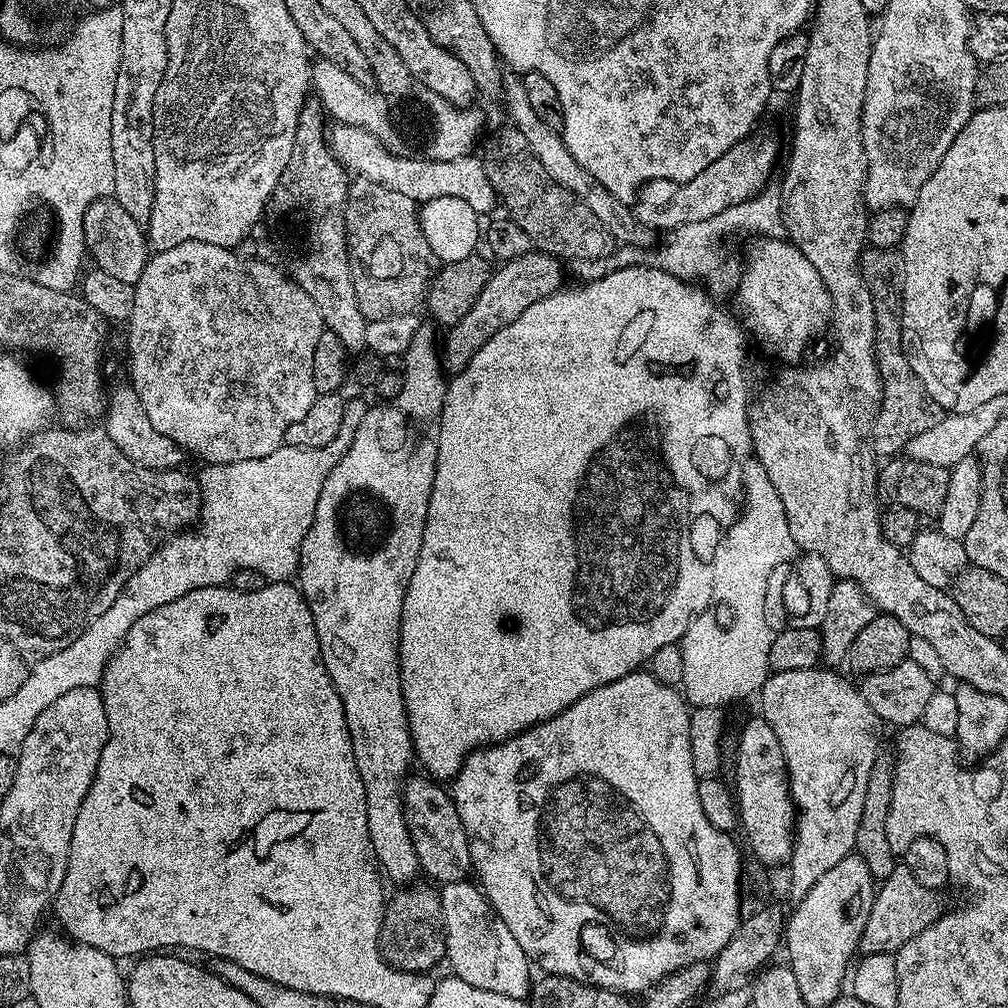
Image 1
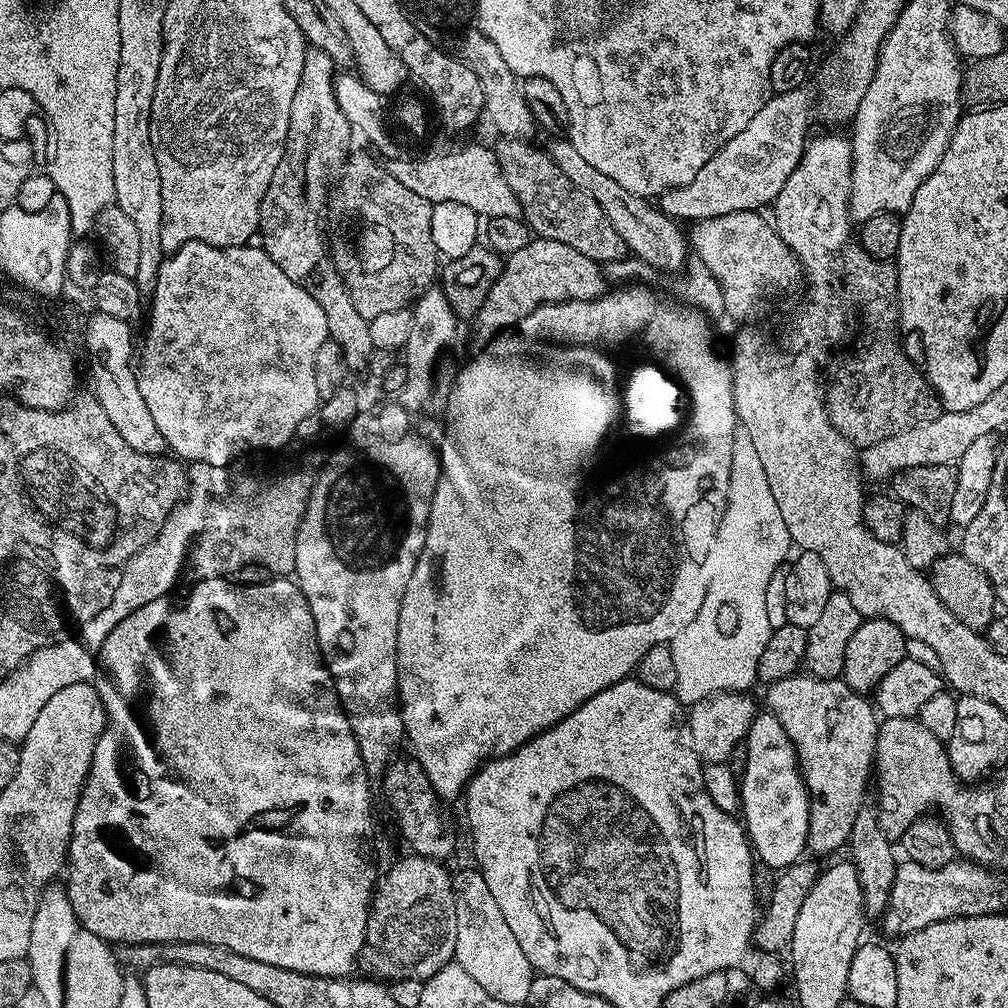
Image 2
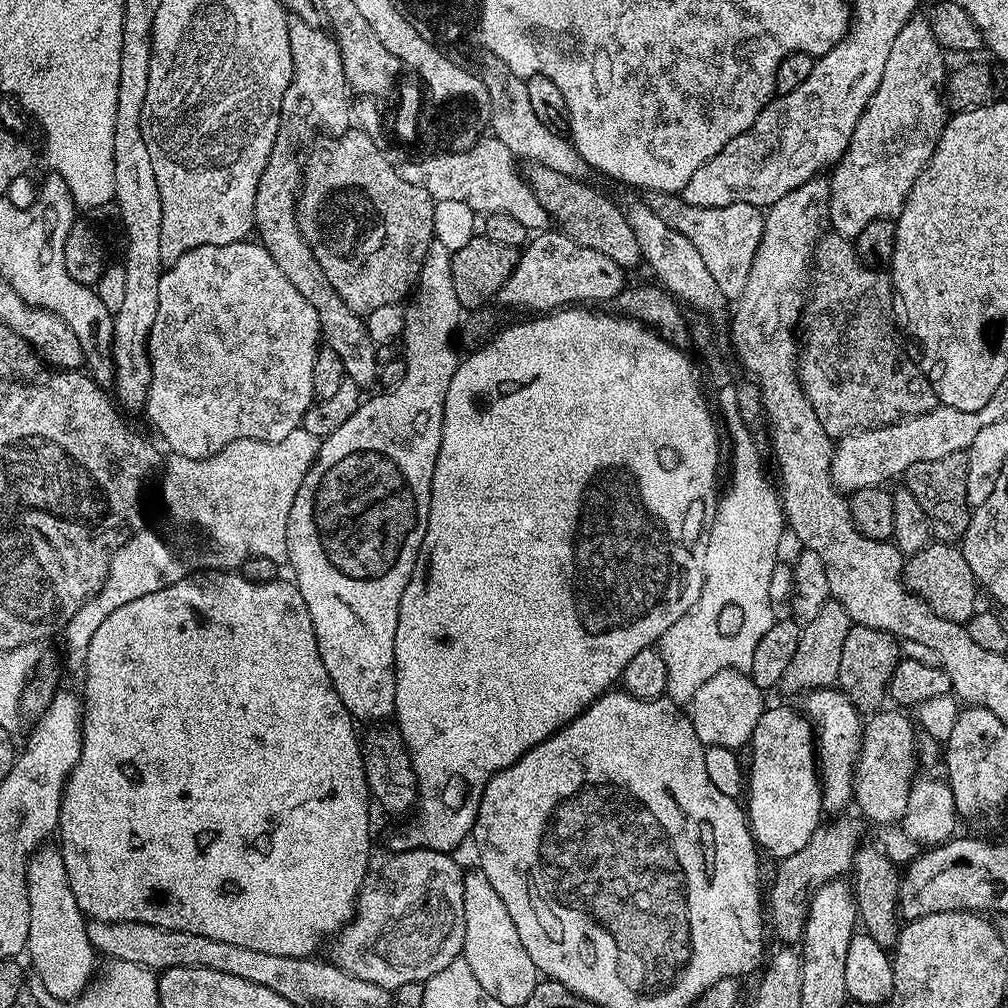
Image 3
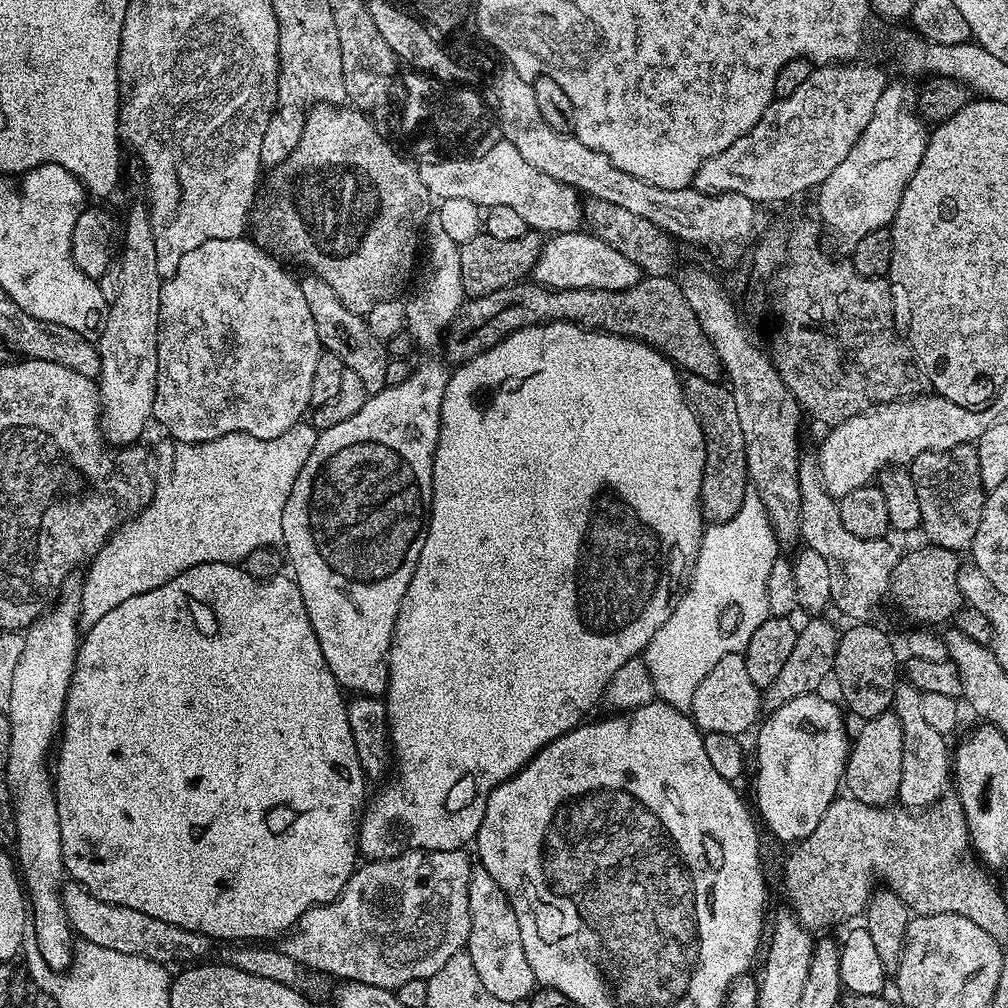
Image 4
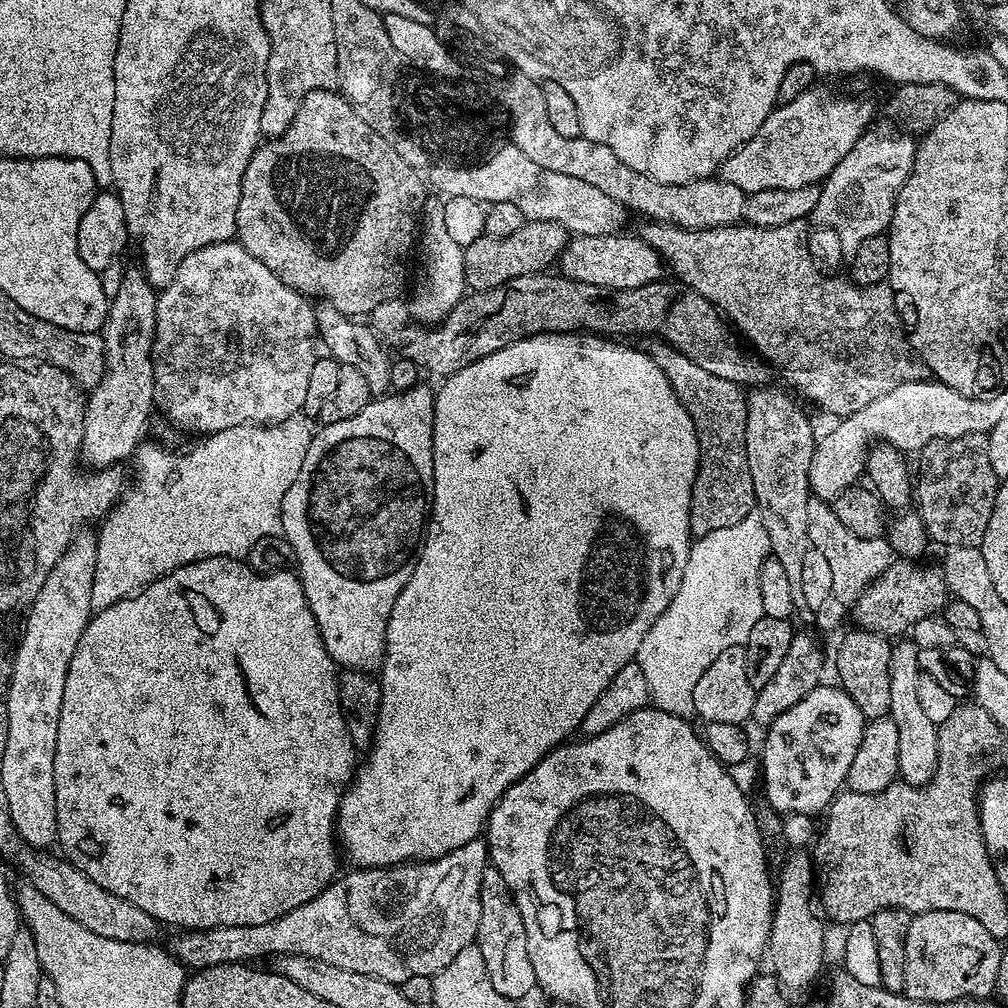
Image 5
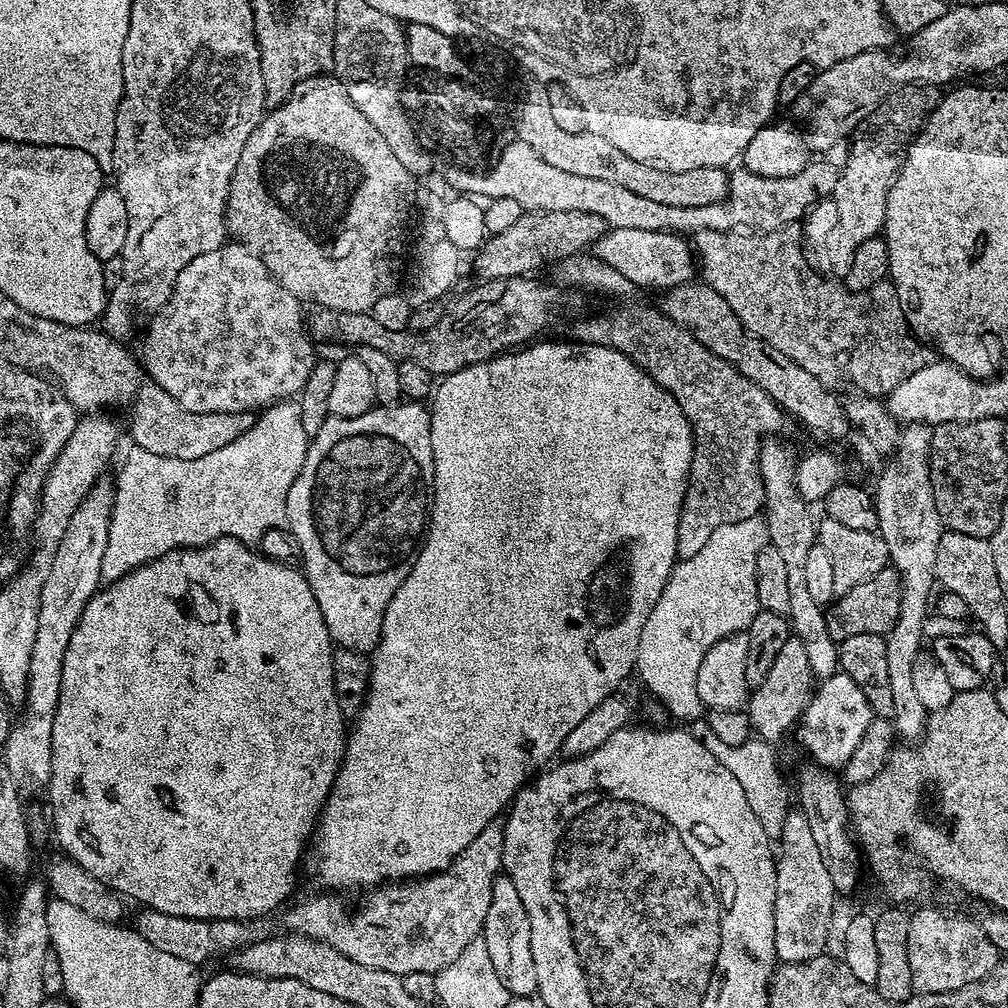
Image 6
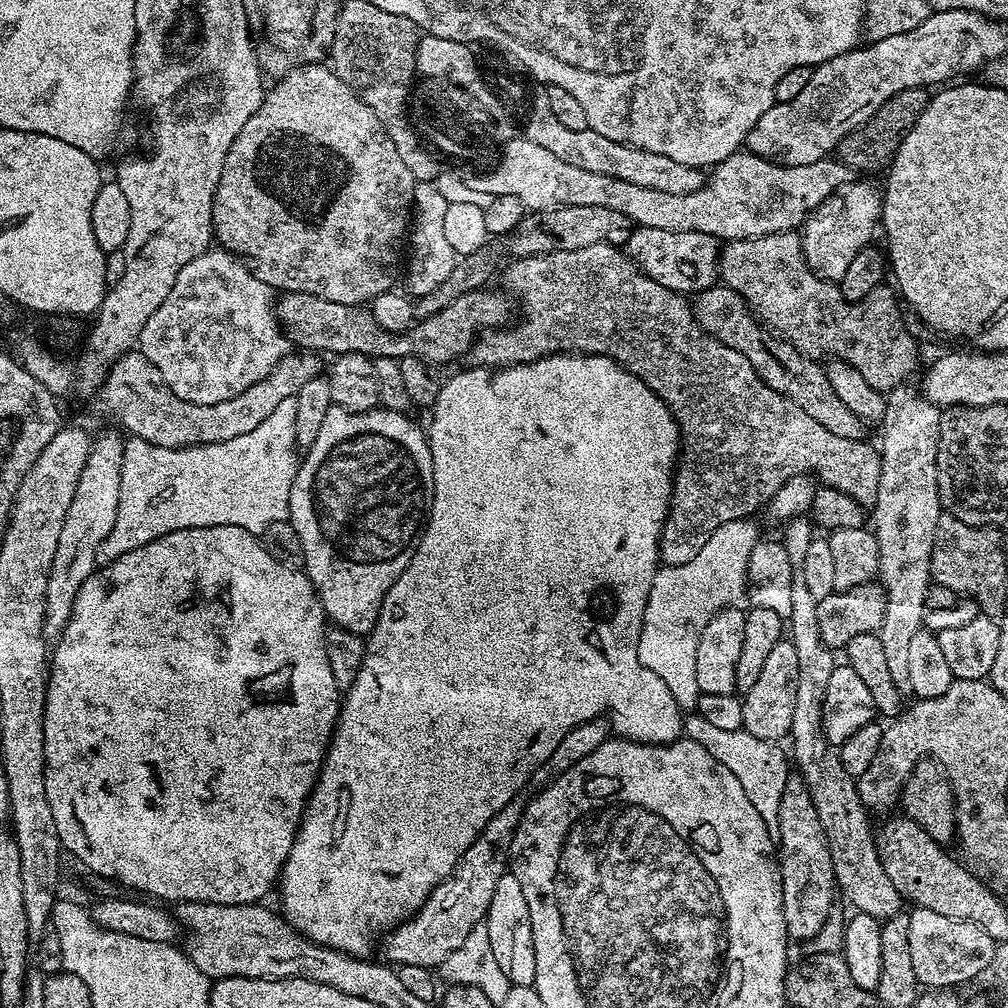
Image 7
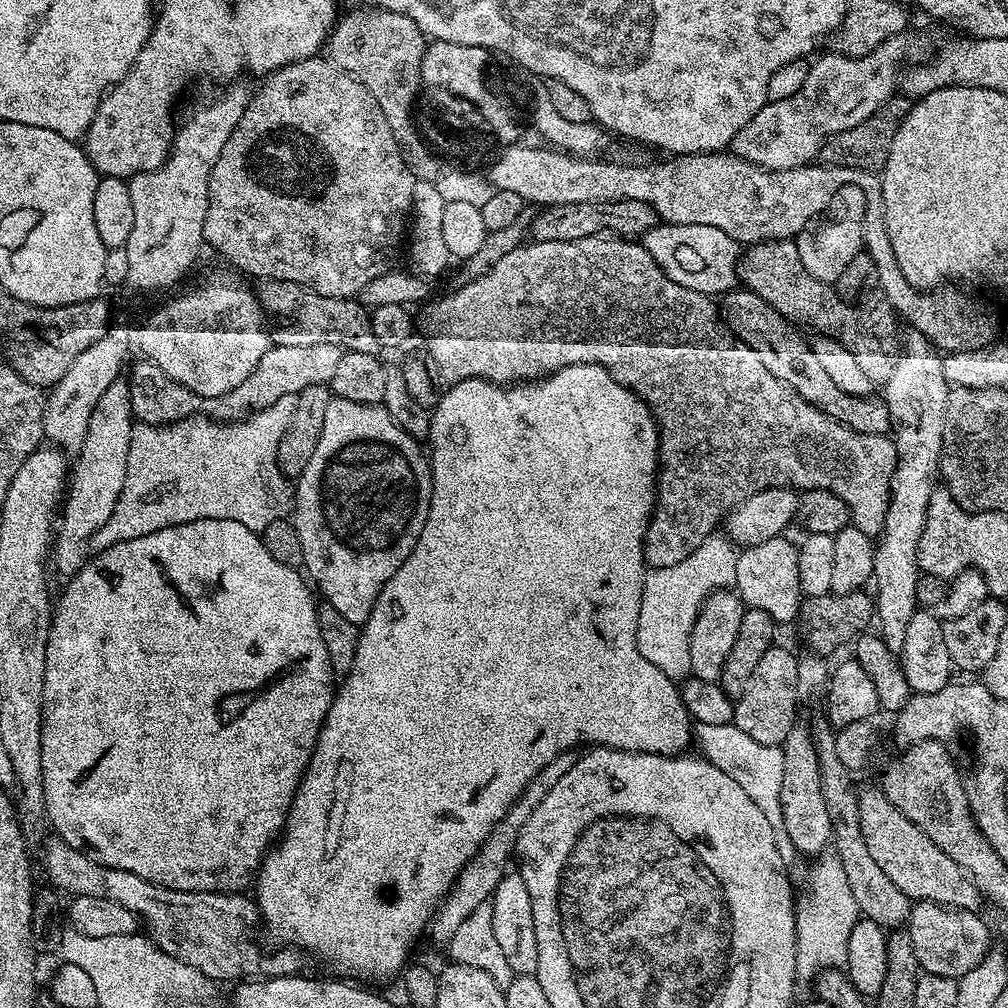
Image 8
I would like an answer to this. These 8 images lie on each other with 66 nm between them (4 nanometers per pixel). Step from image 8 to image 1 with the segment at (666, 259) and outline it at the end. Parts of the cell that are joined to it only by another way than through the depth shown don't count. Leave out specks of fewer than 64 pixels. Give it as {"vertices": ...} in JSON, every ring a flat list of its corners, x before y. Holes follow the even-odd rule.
{"vertices":[[533,250,520,258,512,259,501,263,497,271,496,269,489,275,486,286,482,288,482,292,475,299,474,306,470,308,465,318,459,320,458,323,449,327,446,340,442,342,442,362,445,369,452,374,462,371,469,364,469,360,482,348,498,332,506,326,514,322,523,311,528,310,535,302,541,301,542,298,548,297,550,294,557,292,563,287,562,281,563,263,543,252]]}

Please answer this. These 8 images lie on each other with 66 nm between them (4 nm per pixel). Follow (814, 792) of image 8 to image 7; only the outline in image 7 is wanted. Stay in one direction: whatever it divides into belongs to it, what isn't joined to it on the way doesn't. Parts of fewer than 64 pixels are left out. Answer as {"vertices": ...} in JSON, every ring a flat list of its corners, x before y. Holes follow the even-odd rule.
{"vertices":[[789,775,778,802,778,859,782,874,782,914,793,941,811,942,830,919,832,898,836,898,836,875,828,849,828,839,818,822,814,802,799,775]]}

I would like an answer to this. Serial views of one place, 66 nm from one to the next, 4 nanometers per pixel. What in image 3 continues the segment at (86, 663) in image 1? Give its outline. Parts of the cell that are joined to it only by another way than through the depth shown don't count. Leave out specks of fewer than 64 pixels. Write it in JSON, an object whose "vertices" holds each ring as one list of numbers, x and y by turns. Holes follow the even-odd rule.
{"vertices":[[301,426,278,442,235,440,215,456,201,460,169,455,169,460,167,457,162,468,164,508,168,511,168,520,173,530,180,535,180,552,166,537,156,532,141,530,130,537,114,554,104,584,83,604,78,614,70,618,67,628,63,629,64,648,68,651,69,662,76,666,83,665,90,638,94,638,94,630,98,630,98,626,102,626,102,622,106,622,106,618,118,610,118,606,126,606,126,602,134,602,134,598,143,598,145,594,154,594,154,590,162,590,178,582,201,566,212,570,236,570,252,556,270,558,276,565,283,565,288,559,286,526,290,506,294,506,294,494,298,494,302,478,306,478,310,466,316,460,320,441,321,437,310,434,310,430]]}

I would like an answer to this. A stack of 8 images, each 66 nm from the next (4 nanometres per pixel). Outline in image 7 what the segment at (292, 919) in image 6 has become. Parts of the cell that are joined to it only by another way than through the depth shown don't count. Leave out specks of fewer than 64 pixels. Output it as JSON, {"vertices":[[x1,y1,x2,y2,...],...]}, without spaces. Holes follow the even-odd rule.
{"vertices":[[527,795,515,796,506,807,498,810,498,814,494,814,494,818,490,818,476,841,456,863,451,876,428,895,420,911,385,935,388,936,384,940,385,961,396,966,426,966,436,970,442,962,446,962,446,958,450,958,450,954,454,954,454,950,458,950,458,946,462,946,462,942,466,942,466,934,481,924,484,915,488,913,490,898,494,898,498,878,502,878,506,871,510,846,528,802]]}

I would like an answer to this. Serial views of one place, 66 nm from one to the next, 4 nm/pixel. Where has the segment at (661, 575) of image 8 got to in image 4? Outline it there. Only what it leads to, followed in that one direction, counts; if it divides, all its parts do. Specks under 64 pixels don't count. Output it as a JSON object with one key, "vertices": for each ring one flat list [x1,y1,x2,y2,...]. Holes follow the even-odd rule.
{"vertices":[[755,494,744,499,734,518,721,524,709,523,705,527,700,547,696,549,692,579,683,596,676,601,670,618,658,626,654,638,650,638,642,653,646,666,650,666,650,676,654,678,654,690,663,703,674,706,679,712,688,712,692,707,694,690,698,690,698,682,702,682,702,678,706,678,706,674,710,674,710,670,714,670,726,654,743,654,748,649,754,630,758,630,758,626,762,626,770,615,766,602,766,578,770,578,770,566,774,566,778,559,776,548,778,541,766,514,766,506]]}

